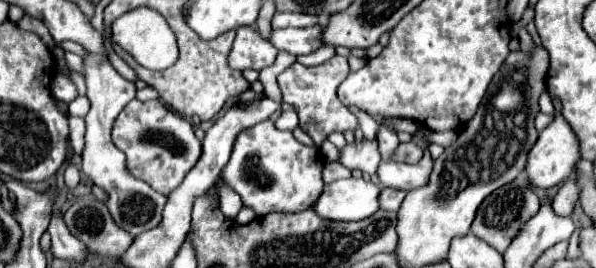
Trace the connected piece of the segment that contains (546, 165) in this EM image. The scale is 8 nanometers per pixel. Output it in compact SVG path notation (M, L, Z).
M552 99L552 103L556 112L554 121L544 131L540 131L536 145L528 153L528 165L526 165L528 181L532 185L544 187L544 189L550 189L554 185L560 185L566 177L572 175L576 163L580 161L580 139L574 133L574 129L562 117L560 101L558 99Z

